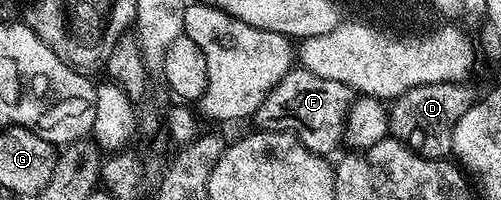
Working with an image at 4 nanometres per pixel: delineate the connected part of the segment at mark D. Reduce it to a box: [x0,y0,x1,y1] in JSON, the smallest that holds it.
[389,82,480,160]

